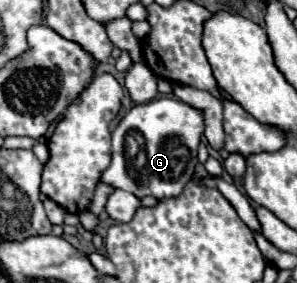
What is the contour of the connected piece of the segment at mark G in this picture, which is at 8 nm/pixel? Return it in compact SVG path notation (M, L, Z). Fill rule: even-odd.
M160 98L136 104L112 132L112 164L104 170L100 182L126 190L138 198L174 198L194 174L202 132L204 120L200 110L186 102Z

